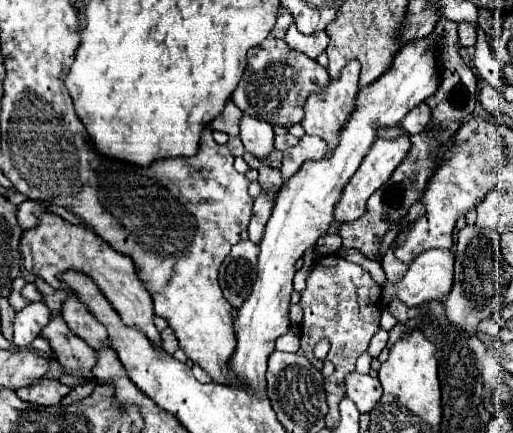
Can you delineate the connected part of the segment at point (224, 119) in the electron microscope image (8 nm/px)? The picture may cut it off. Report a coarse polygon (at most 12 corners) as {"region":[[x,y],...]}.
{"region":[[231,100],[209,126],[213,130],[239,134],[241,112]]}

